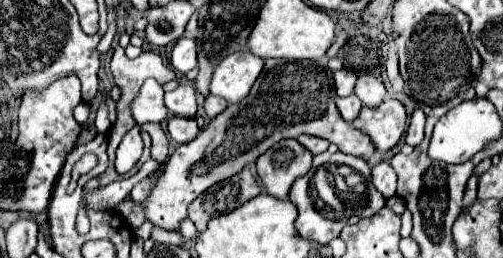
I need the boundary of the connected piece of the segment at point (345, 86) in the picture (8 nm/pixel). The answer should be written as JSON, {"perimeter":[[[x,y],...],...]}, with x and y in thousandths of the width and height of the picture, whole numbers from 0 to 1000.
{"perimeter":[[[682,264],[682,271],[666,279],[662,302],[666,302],[666,357],[670,357],[670,372],[694,372],[694,364],[702,364],[702,341],[706,341],[706,318],[710,318],[706,279]]]}

